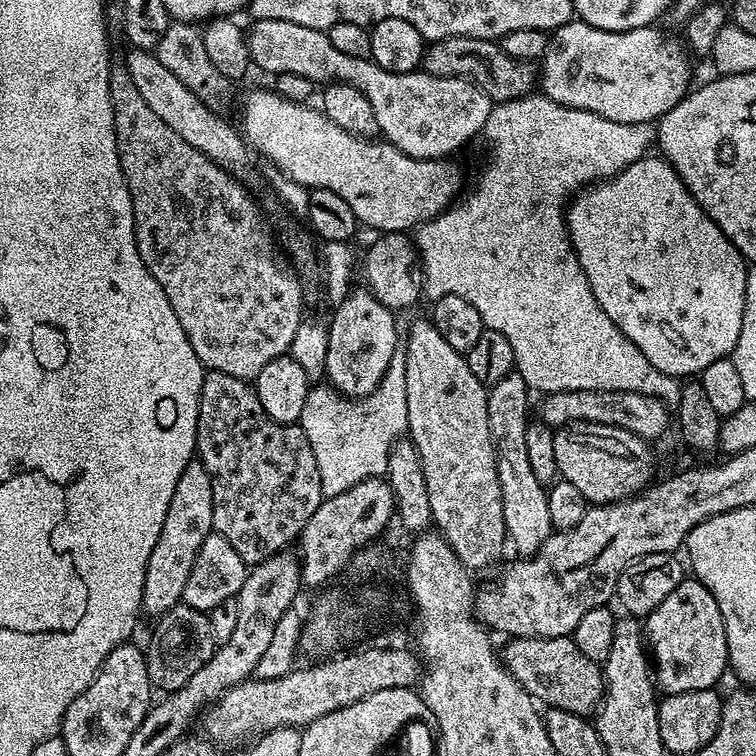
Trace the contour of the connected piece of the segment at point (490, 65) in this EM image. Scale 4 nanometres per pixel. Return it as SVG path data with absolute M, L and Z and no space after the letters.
M465 36L433 40L425 47L422 68L438 78L453 76L476 84L493 102L522 98L529 95L538 84L537 69L527 60L510 58L510 54L506 54L506 50L502 50L495 40Z

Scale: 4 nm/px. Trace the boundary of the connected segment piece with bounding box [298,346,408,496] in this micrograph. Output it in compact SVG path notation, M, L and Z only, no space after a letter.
M398 346L394 350L394 358L390 358L390 366L386 370L382 382L368 396L349 398L343 392L336 391L335 388L324 382L309 387L306 406L302 410L298 423L310 442L310 450L314 450L314 458L318 462L320 485L325 496L342 494L342 490L350 490L350 486L358 486L358 482L383 477L388 471L388 455L392 445L401 439L408 430L404 348Z

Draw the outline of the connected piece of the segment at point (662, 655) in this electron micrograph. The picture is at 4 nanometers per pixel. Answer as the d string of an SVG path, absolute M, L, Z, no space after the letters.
M685 578L642 624L646 648L654 665L654 680L661 693L673 696L686 690L716 688L729 671L726 626L714 594L695 578Z

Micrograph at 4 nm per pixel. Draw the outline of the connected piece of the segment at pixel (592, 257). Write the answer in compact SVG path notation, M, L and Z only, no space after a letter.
M645 154L641 160L635 160L630 166L626 166L616 176L610 176L607 180L601 180L591 186L585 187L567 205L566 223L568 225L568 237L572 239L574 250L578 254L578 262L590 282L590 290L594 290L594 298L598 298L598 306L606 310L606 315L642 354L650 362L650 366L662 370L662 374L675 376L677 378L692 378L697 374L704 372L710 362L727 360L731 357L734 346L738 346L738 334L742 334L742 310L746 302L746 278L748 277L749 265L744 256L734 245L718 230L716 223L708 217L698 206L698 202L686 190L682 178L675 172L667 160L659 155Z

